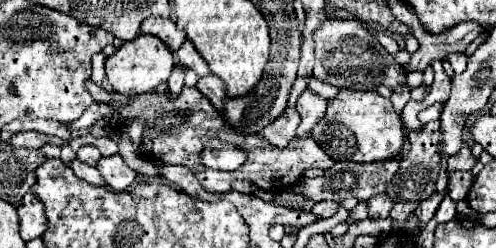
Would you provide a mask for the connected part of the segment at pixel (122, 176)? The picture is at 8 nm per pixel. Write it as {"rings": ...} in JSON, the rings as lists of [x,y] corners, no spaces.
{"rings":[[[119,154],[109,156],[109,158],[101,158],[101,162],[99,162],[97,168],[99,168],[101,176],[105,178],[105,182],[107,182],[115,192],[127,190],[127,188],[133,184],[135,176],[137,176],[137,174],[125,164],[125,160],[123,160]]]}

